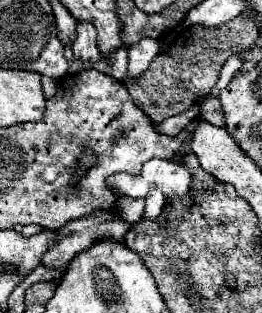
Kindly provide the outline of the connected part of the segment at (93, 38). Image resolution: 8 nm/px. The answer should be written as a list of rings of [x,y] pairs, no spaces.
[[[77,23],[77,35],[71,43],[73,57],[81,61],[97,61],[101,59],[99,47],[97,47],[97,31],[89,23]]]

